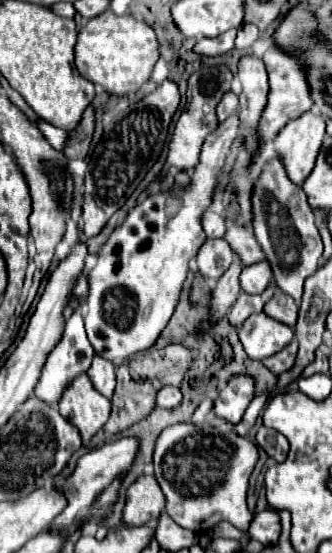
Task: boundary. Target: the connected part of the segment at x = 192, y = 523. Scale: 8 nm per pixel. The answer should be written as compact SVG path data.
M173 425L159 435L157 447L153 453L153 463L155 463L155 479L167 499L165 511L173 517L173 521L177 521L179 527L191 529L195 533L205 533L215 523L229 521L239 531L248 531L254 514L249 510L246 501L247 483L257 463L257 447L247 437L239 437L233 431L223 435L211 427L199 429L195 425Z

